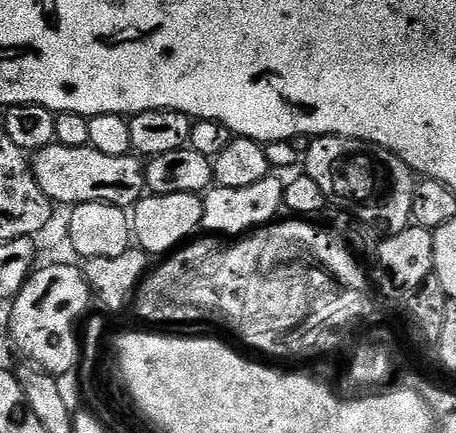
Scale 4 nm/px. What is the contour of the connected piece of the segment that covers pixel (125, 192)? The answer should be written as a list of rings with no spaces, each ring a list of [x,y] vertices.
[[[53,144],[35,151],[30,161],[32,174],[38,180],[42,192],[54,204],[78,208],[82,204],[97,202],[107,206],[132,208],[146,194],[145,163],[135,153],[105,156],[90,145],[66,148]]]

